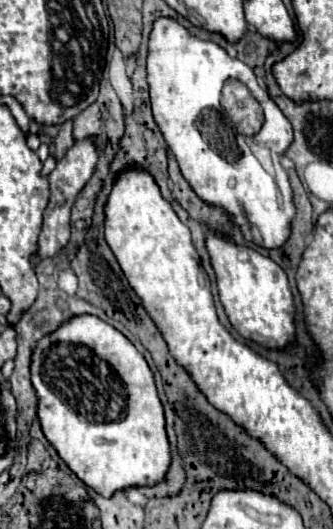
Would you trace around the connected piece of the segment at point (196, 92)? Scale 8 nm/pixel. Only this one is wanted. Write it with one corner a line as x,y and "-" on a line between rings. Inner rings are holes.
161,17
153,23
149,39
147,81
159,131
197,197
207,205
225,209
231,221
241,229
245,241
265,249
281,249
285,241
289,241
289,225
293,223
295,205
289,175
279,159
293,141
293,129
267,91
259,85
255,73
239,59
229,57
217,43
195,39
177,21
-
227,79
239,79
245,83
263,107
265,123
255,135
255,143
271,151
273,173
267,173
259,165
245,139
221,113
219,99

